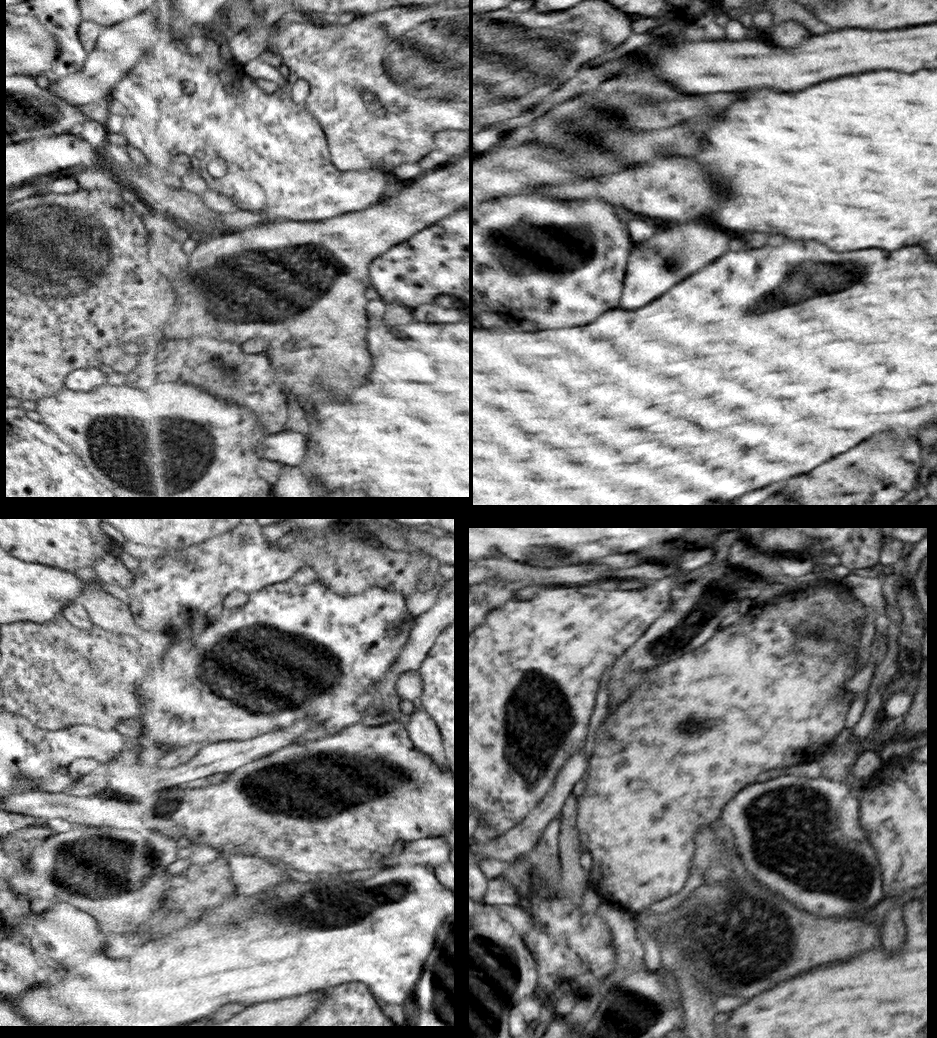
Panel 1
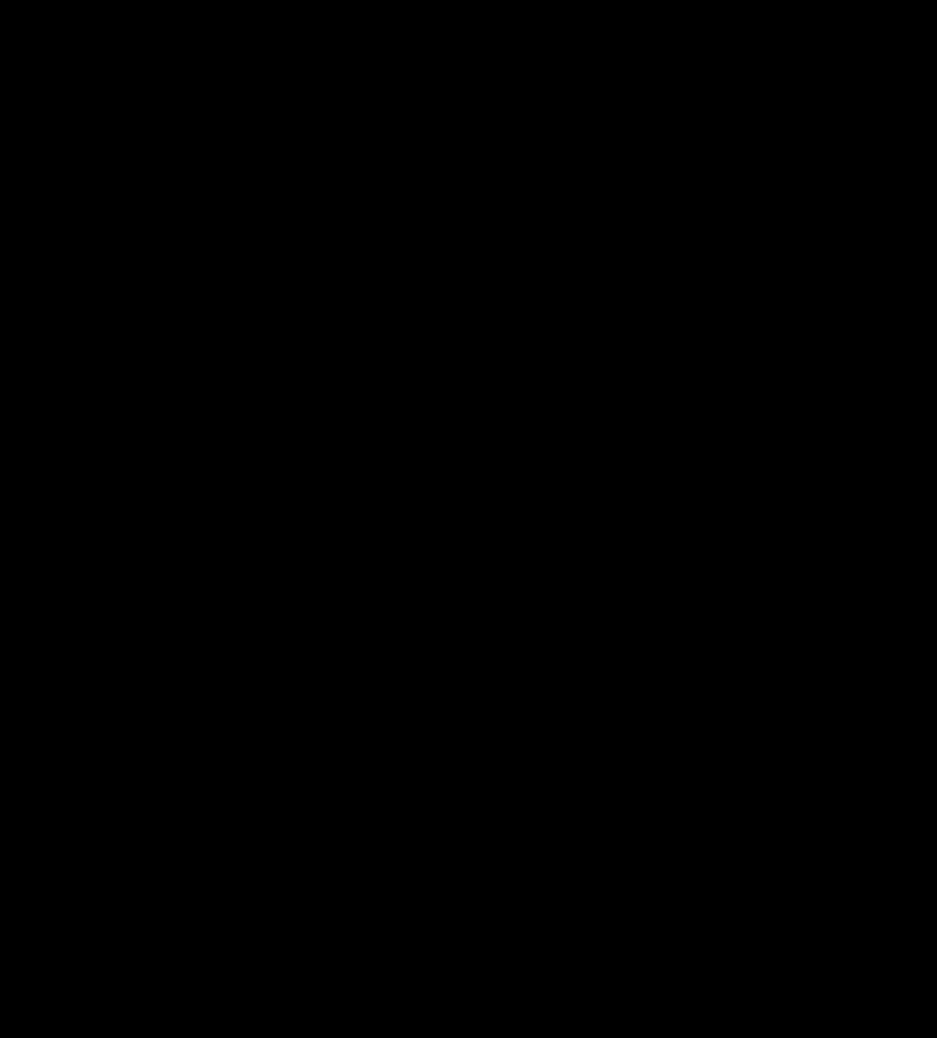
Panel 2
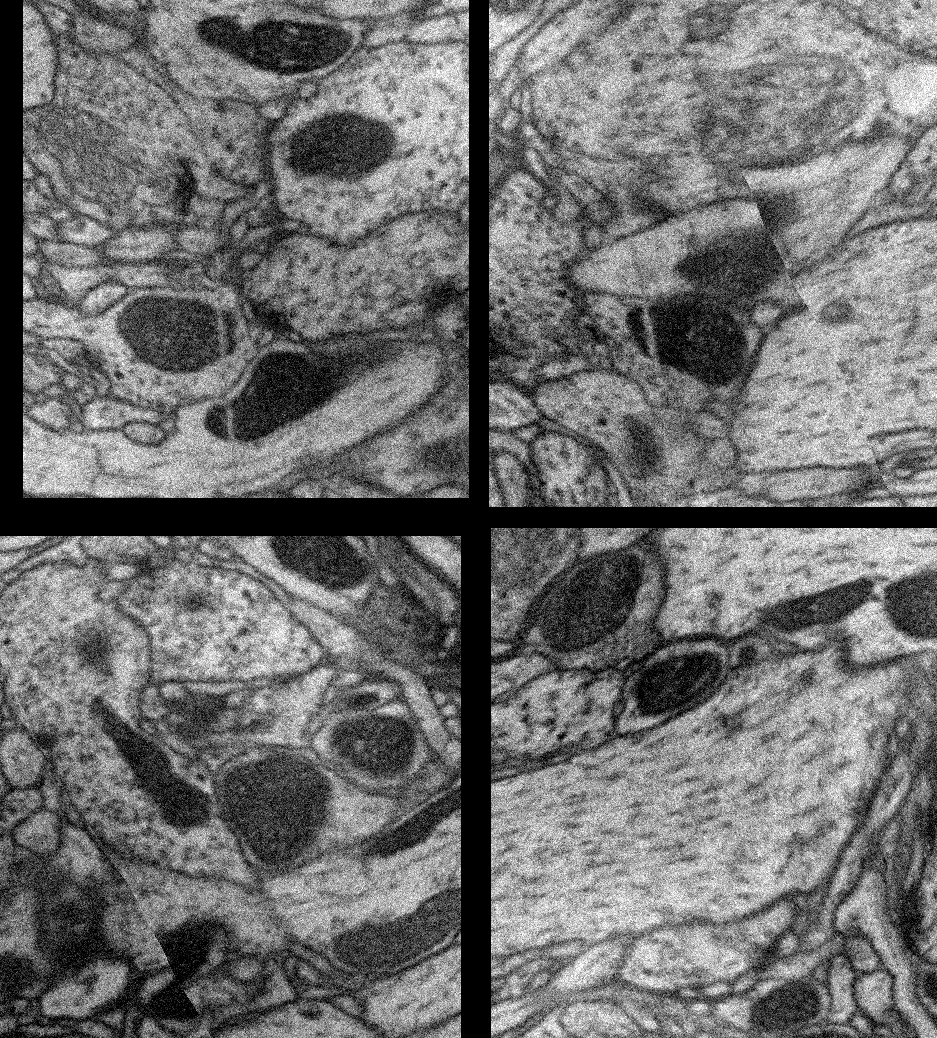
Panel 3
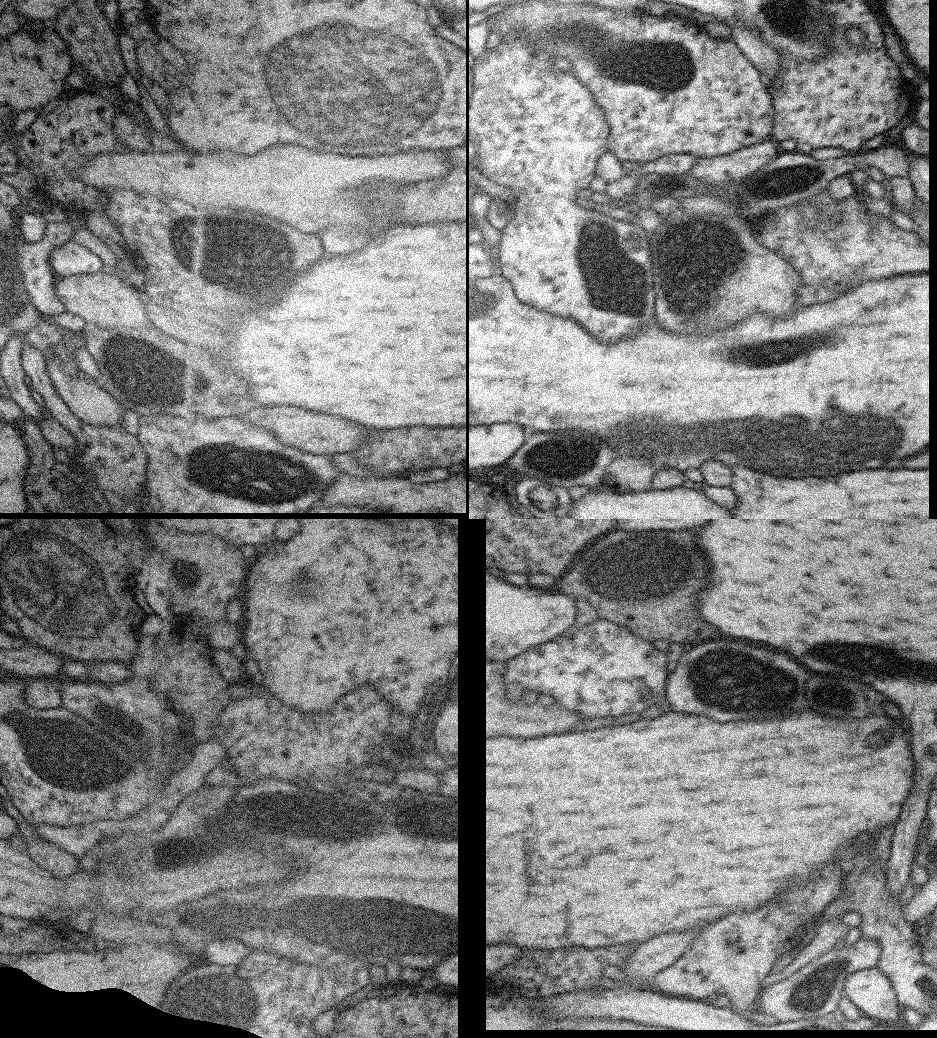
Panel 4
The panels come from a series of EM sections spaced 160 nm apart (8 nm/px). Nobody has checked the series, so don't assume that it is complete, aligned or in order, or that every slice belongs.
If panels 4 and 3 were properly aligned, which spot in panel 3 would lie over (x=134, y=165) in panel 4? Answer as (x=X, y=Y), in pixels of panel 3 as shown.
(x=564, y=262)

